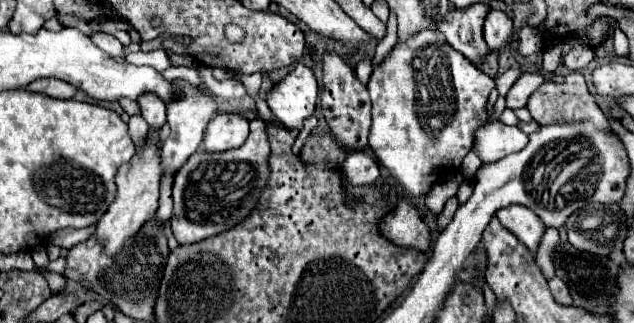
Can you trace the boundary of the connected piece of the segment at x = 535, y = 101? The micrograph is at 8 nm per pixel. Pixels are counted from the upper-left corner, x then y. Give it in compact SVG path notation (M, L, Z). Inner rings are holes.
M573 71L569 75L565 75L563 83L553 83L553 81L545 81L539 89L533 91L533 95L529 97L527 109L531 113L531 117L539 123L539 125L551 125L551 123L571 123L571 121L583 121L589 119L599 127L607 127L607 117L605 113L599 109L595 97L589 93L585 77L579 71Z

